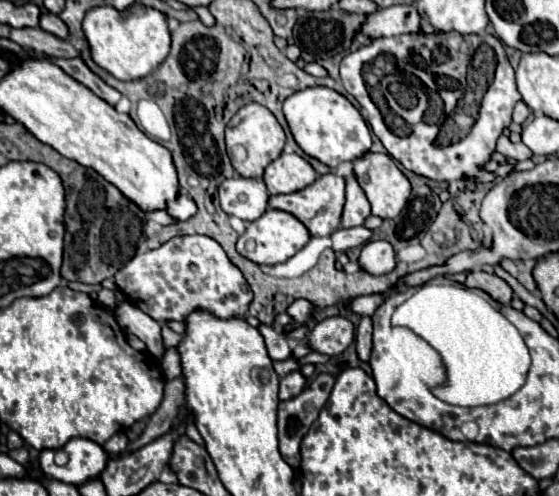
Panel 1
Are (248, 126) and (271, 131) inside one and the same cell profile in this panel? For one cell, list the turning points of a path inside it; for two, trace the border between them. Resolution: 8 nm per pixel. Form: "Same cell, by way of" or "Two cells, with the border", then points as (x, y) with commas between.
Same cell, by way of (260, 133)

